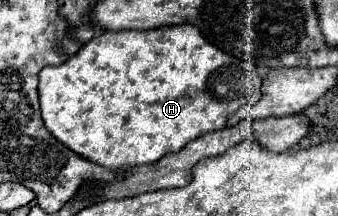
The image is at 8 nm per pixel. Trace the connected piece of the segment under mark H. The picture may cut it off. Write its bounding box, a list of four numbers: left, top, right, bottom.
[37,24,261,170]

